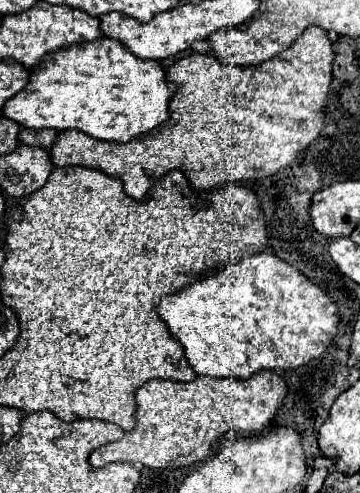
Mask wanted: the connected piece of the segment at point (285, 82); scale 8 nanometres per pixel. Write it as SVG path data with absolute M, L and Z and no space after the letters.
M320 27L304 29L290 49L260 63L258 67L222 65L212 55L192 53L166 69L166 81L176 83L176 91L170 99L168 121L154 127L148 135L134 137L128 143L106 143L92 139L82 131L60 131L48 151L50 161L56 167L80 165L116 177L124 183L124 193L132 199L144 197L144 193L172 169L182 171L190 179L192 187L200 191L224 183L270 177L290 165L298 153L320 135L320 129L324 127L322 107L332 83L332 59L332 43Z

